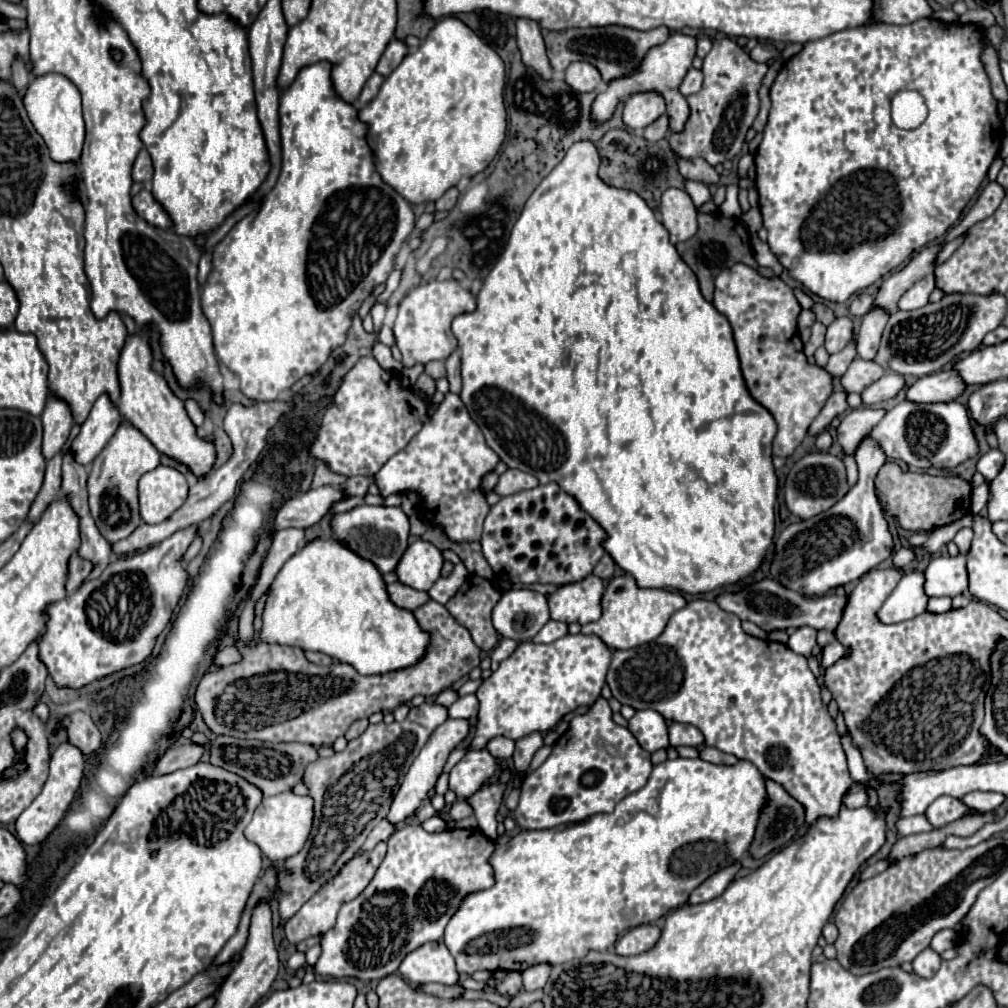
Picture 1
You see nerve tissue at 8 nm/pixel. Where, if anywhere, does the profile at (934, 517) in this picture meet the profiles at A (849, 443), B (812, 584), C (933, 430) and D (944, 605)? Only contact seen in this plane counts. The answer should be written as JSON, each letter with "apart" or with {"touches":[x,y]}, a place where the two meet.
{"A":"apart","B":{"touches":[874,488]},"C":{"touches":[920,469]},"D":"apart"}

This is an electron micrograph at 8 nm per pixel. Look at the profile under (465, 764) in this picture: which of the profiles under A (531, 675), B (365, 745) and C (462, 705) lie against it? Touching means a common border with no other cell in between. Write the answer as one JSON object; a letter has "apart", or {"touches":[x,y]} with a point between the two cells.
{"A":{"touches":[476,749]},"B":"apart","C":"apart"}

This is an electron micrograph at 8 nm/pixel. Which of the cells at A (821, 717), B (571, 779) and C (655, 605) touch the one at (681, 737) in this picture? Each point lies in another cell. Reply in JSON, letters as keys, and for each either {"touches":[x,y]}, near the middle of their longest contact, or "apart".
{"A":{"touches":[695,727]},"B":"apart","C":"apart"}

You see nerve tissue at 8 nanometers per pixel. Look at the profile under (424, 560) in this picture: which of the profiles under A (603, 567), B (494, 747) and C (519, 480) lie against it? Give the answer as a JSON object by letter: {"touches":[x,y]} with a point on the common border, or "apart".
{"A":"apart","B":"apart","C":"apart"}

